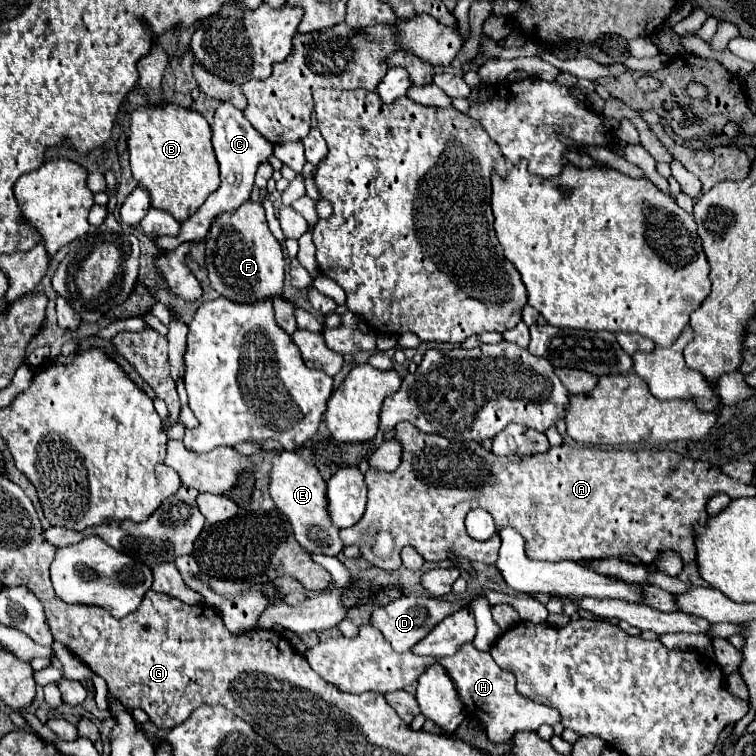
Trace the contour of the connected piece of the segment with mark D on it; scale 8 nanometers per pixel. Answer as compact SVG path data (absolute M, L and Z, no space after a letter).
M400 595L388 605L376 607L372 611L372 625L378 627L382 635L386 637L386 641L396 651L402 653L402 651L410 651L412 645L416 645L422 637L426 637L426 633L430 633L430 629L434 629L434 625L442 621L442 617L446 617L446 613L454 613L454 611L458 611L458 605L448 603L444 599L424 597L424 595Z

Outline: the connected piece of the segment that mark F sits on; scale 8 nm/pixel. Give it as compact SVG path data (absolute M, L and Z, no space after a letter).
M246 201L238 213L218 217L206 235L206 269L212 289L234 303L256 303L260 299L284 297L284 253L268 229L260 203Z

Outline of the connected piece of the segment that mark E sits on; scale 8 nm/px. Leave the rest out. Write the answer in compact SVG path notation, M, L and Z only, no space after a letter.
M282 451L274 457L272 473L270 473L270 495L276 503L276 507L290 519L296 541L310 553L322 553L336 557L344 543L340 539L340 529L330 521L328 513L328 497L326 497L326 481L314 469L314 465L302 461L292 451Z

